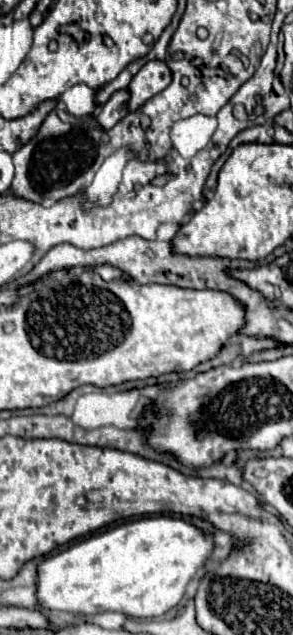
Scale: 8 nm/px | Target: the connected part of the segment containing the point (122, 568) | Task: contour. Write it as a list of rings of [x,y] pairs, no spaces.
[[[169,515],[135,519],[117,525],[109,531],[103,531],[99,535],[93,535],[91,539],[75,543],[53,557],[47,557],[39,565],[37,597],[43,607],[69,611],[69,613],[95,615],[103,611],[119,611],[137,619],[159,617],[181,601],[185,587],[195,577],[195,573],[207,565],[213,551],[215,551],[213,535],[203,533],[199,527],[195,527],[185,519],[177,519]]]

